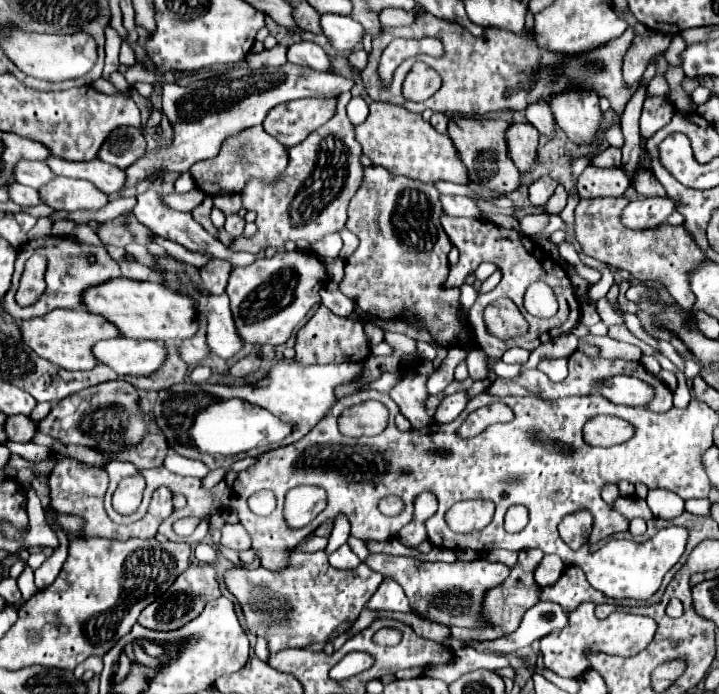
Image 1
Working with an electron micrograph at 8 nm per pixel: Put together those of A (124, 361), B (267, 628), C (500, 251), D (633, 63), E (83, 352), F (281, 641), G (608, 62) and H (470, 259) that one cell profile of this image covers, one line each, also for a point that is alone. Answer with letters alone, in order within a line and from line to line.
A
B F
C H
D
E
G

